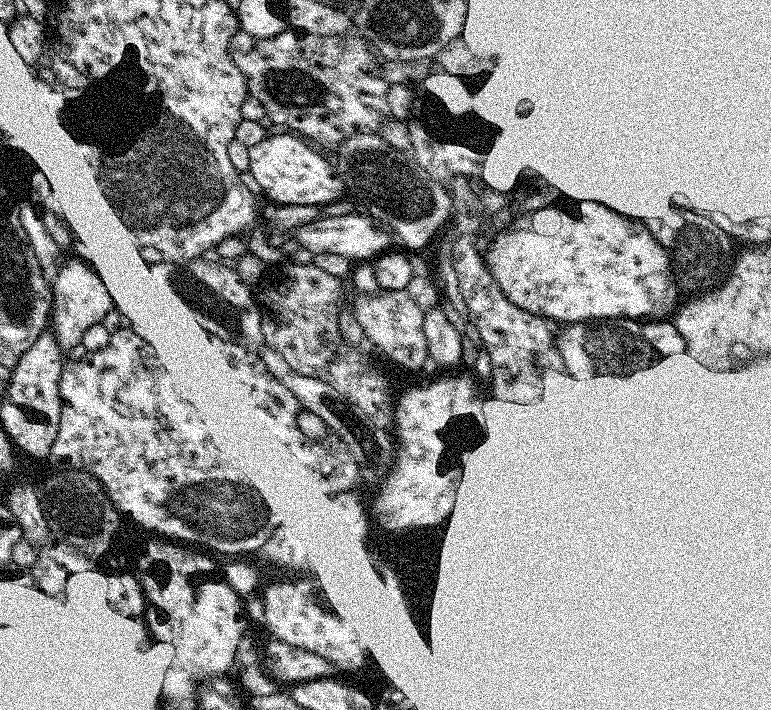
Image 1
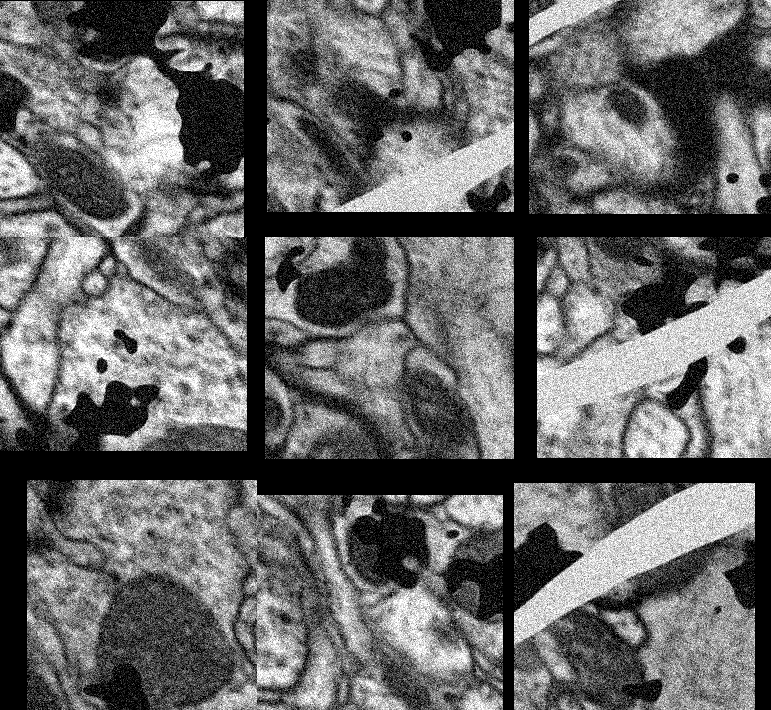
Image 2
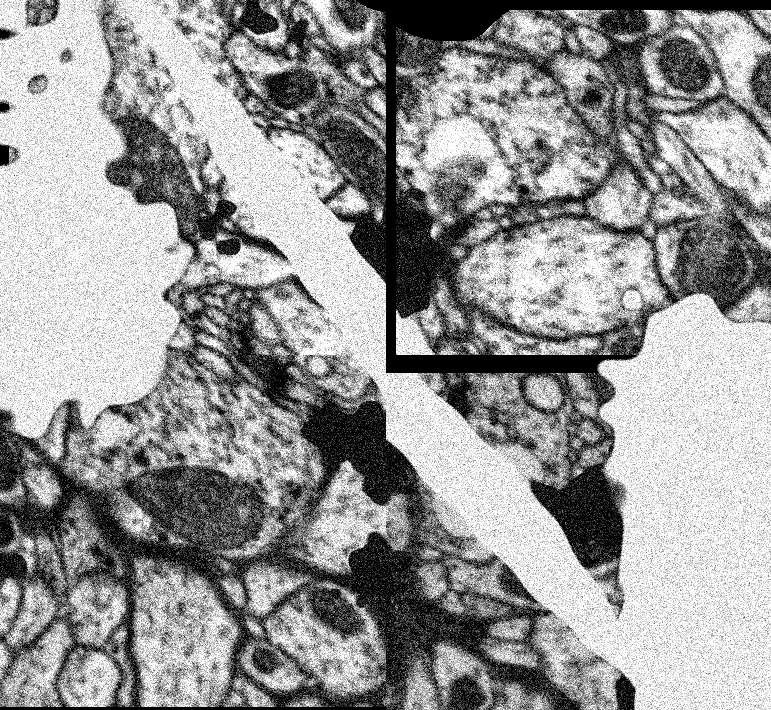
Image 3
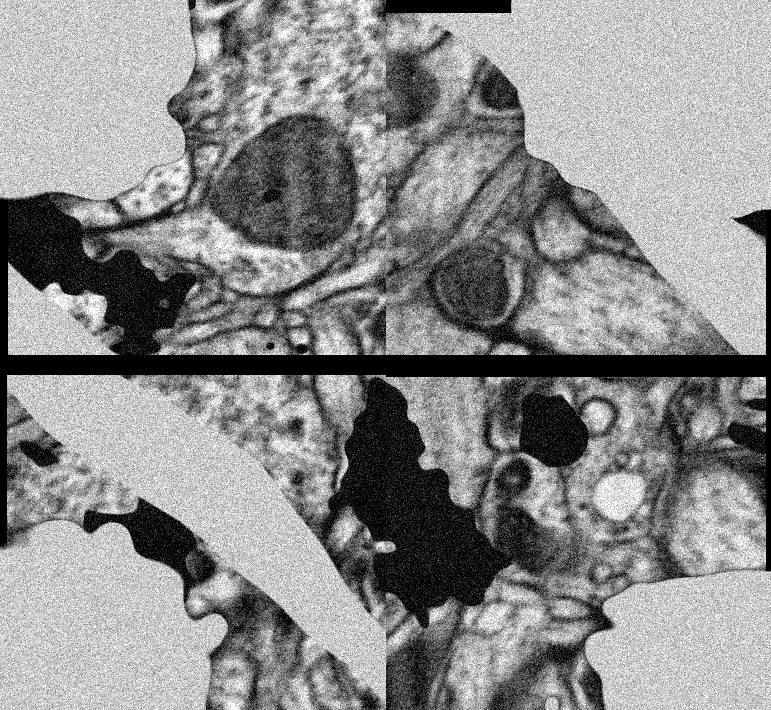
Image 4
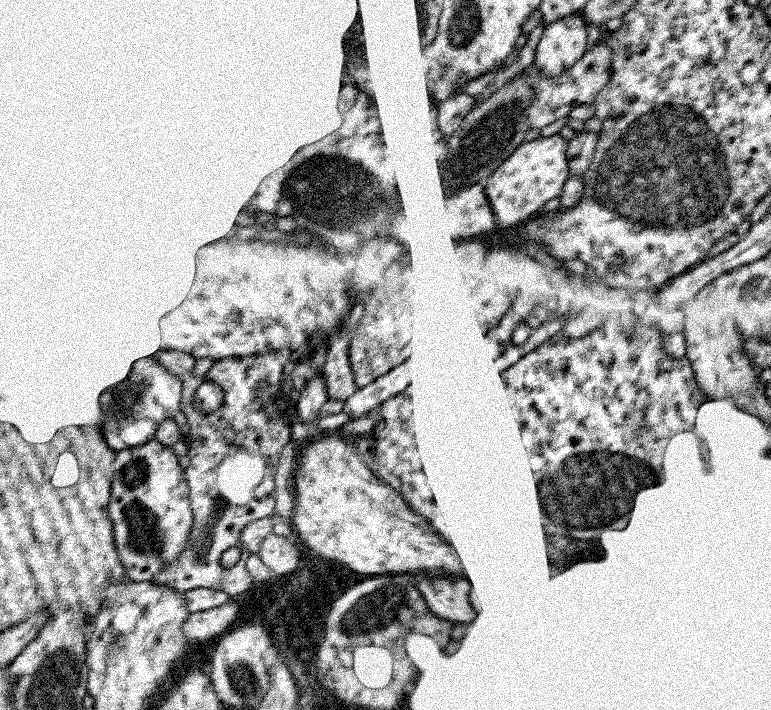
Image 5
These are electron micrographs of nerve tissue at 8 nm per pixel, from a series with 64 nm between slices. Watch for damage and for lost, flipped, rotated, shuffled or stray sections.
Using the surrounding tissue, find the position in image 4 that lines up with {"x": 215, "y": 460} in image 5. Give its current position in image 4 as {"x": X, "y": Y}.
{"x": 595, "y": 475}

